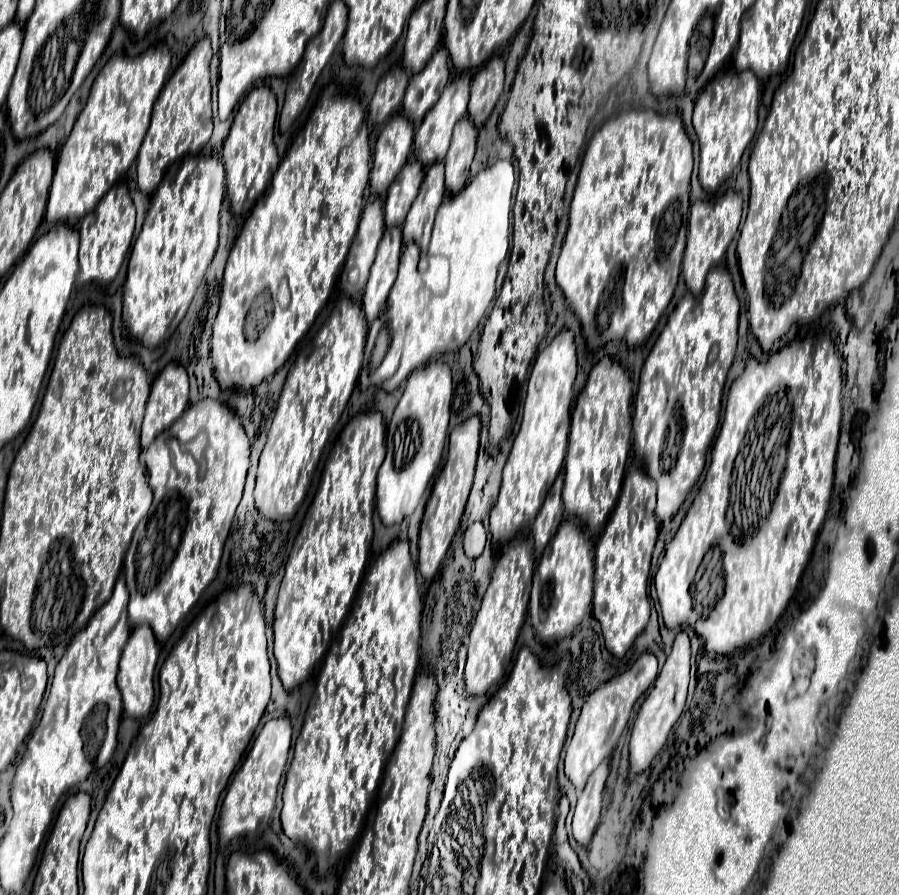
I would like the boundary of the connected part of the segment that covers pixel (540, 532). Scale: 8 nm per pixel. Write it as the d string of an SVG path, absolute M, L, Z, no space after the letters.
M559 475L553 483L553 487L547 493L547 499L537 515L537 519L533 521L531 527L531 535L533 535L533 543L535 543L535 555L537 559L541 557L543 549L547 547L547 543L551 541L551 537L557 533L561 521L563 521L563 501L561 501L561 491L563 491L563 475Z

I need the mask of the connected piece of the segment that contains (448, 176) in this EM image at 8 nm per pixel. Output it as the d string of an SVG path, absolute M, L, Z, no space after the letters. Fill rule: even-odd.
M463 117L455 125L451 147L445 157L445 187L453 195L457 195L467 185L469 167L475 153L475 141L477 129L467 117Z

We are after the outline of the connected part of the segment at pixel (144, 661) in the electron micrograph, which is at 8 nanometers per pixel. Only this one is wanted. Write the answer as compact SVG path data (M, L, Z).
M141 625L137 627L125 649L123 649L123 657L119 663L119 675L117 675L117 685L121 689L123 695L123 709L125 715L139 719L151 713L153 701L155 701L155 687L153 687L153 675L155 675L155 665L157 665L157 657L159 657L159 649L157 649L157 641L153 637L153 631L149 629L149 625Z

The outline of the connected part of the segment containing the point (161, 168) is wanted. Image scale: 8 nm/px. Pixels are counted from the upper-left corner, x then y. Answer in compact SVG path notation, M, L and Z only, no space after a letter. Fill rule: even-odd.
M201 39L179 65L179 69L165 83L163 93L155 101L151 125L143 139L137 157L137 185L147 197L153 195L161 183L167 167L183 155L195 155L209 141L213 131L211 117L211 83L209 83L209 61L211 61L211 41Z

